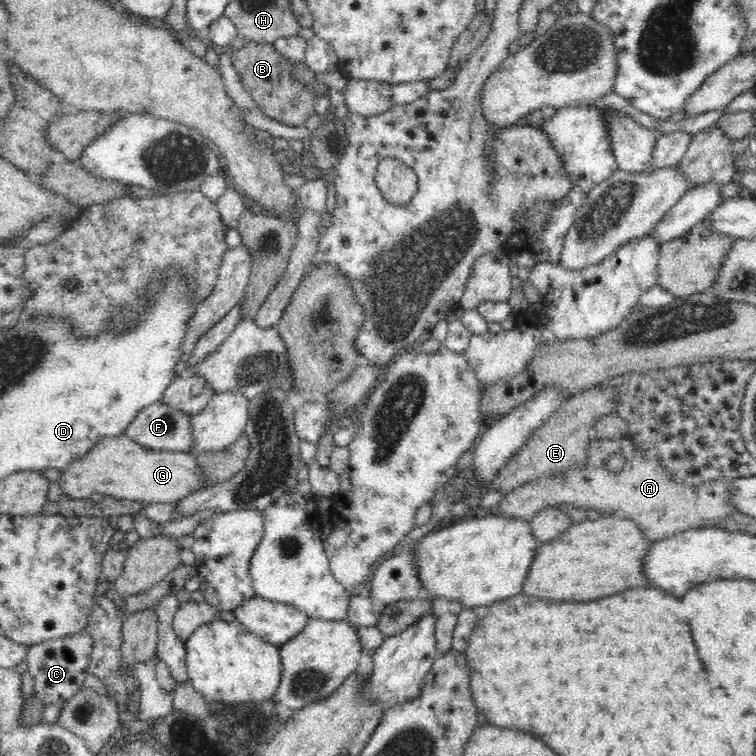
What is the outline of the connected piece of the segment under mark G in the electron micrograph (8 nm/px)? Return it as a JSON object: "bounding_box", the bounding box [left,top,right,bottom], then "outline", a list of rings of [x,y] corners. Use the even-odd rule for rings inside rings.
{"bounding_box":[58,433,206,504],"outline":[[[125,433],[98,440],[85,455],[66,466],[58,481],[63,494],[69,496],[70,499],[90,498],[94,492],[100,492],[104,496],[108,495],[117,499],[133,500],[144,504],[178,504],[185,496],[206,488],[206,486],[203,486],[203,476],[201,476],[201,470],[197,467],[194,454],[148,449],[145,446],[137,445]]]}

